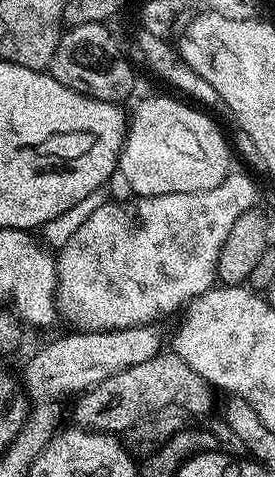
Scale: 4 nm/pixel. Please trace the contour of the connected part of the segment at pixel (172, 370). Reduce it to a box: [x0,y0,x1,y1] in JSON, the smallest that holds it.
[73,350,215,434]

